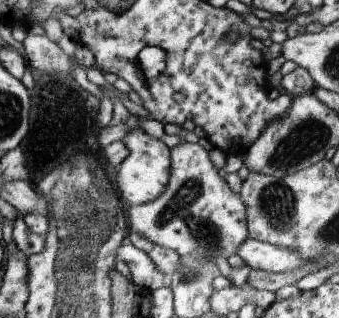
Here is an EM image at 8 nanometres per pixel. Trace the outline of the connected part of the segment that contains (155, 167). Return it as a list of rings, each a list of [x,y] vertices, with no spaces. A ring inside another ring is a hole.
[[[137,124],[134,131],[123,141],[129,151],[125,161],[119,167],[115,188],[121,199],[131,206],[146,204],[157,199],[166,188],[171,171],[170,149],[161,140],[152,139]]]

